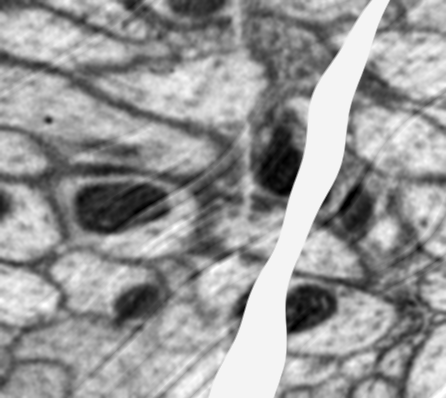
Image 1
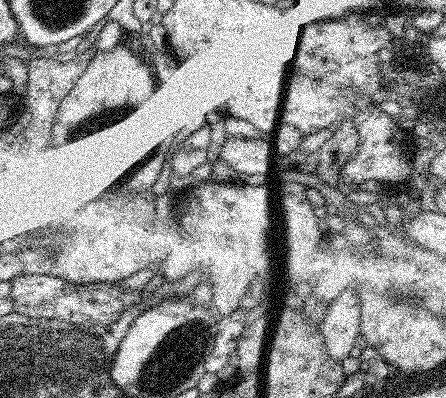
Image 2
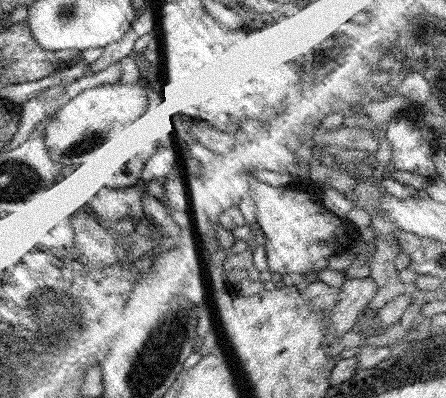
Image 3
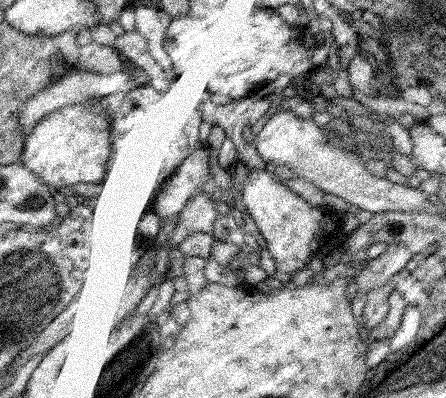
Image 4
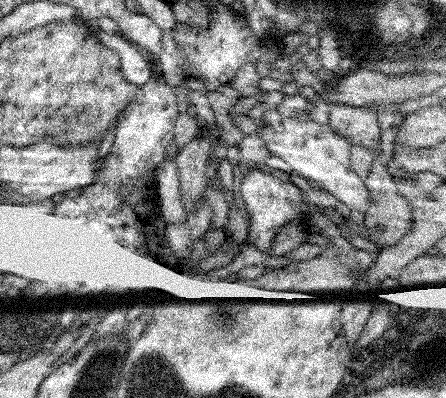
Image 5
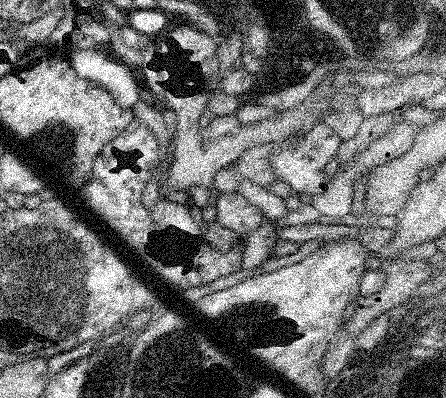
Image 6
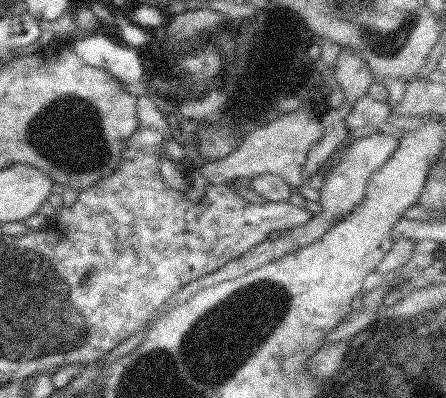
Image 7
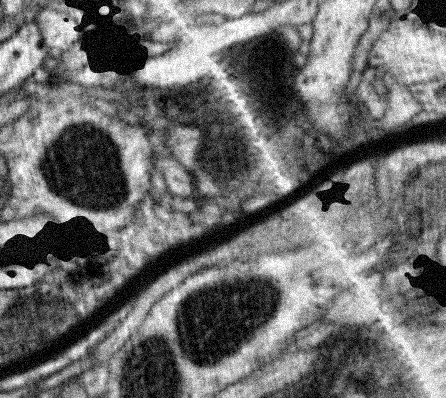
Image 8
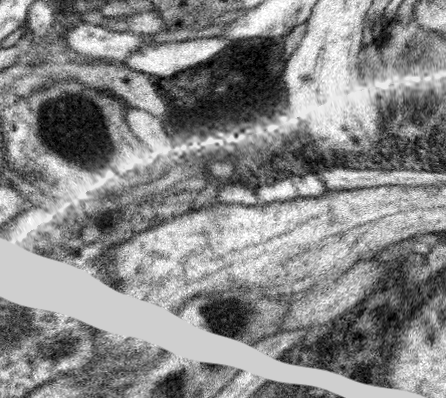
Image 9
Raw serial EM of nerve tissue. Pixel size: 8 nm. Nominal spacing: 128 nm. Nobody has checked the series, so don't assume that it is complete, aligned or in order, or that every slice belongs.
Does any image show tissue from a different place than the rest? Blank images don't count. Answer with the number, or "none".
1

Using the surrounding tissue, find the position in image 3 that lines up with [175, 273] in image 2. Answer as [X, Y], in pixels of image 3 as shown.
[159, 266]

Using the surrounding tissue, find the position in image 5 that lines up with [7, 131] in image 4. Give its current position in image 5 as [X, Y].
[23, 137]

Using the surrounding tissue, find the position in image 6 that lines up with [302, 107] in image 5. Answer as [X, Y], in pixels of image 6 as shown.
[290, 120]

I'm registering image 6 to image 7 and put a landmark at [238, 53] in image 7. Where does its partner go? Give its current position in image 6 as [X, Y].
[231, 61]

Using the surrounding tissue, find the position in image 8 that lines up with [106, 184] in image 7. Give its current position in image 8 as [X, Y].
[124, 214]

